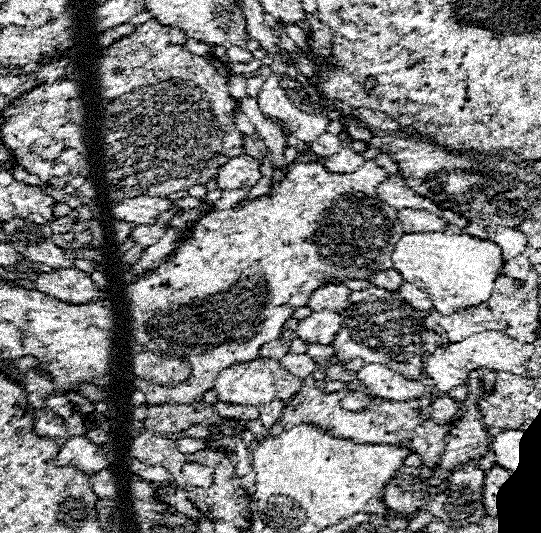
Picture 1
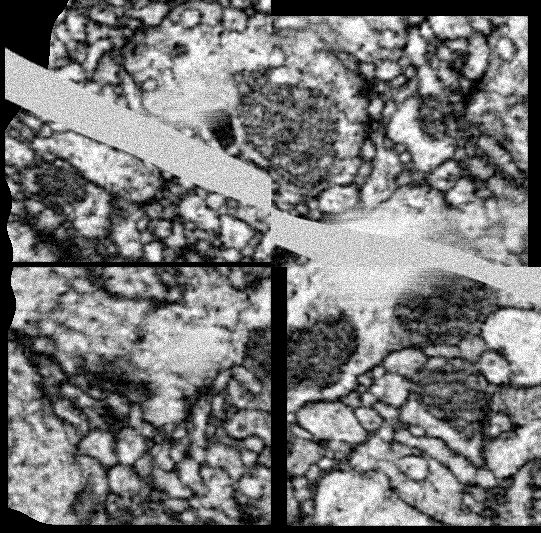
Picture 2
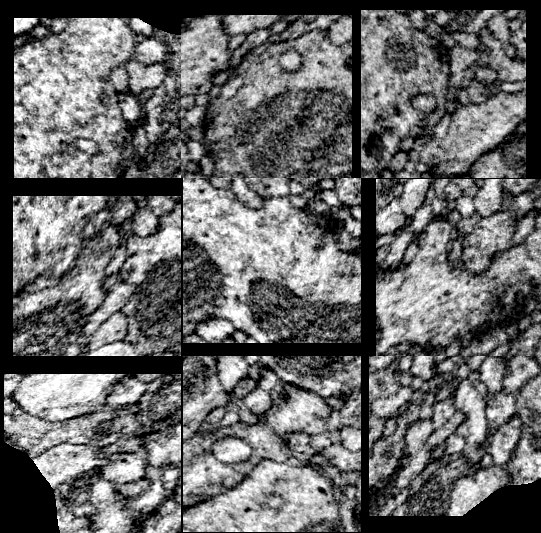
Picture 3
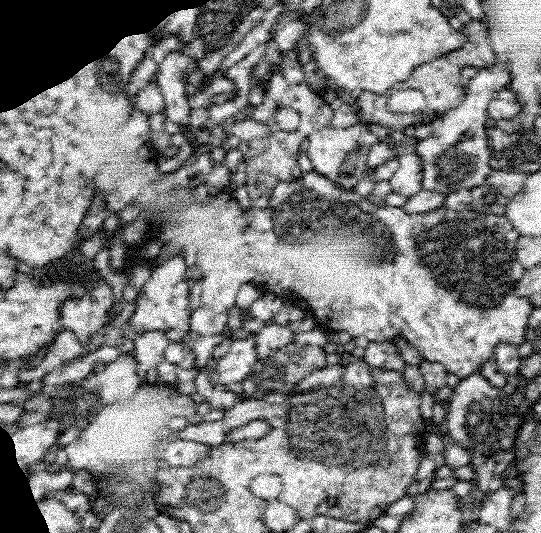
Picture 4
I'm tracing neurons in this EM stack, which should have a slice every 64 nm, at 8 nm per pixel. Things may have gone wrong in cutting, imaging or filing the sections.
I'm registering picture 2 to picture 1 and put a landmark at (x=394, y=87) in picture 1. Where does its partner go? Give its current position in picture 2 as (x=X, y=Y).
(x=523, y=127)

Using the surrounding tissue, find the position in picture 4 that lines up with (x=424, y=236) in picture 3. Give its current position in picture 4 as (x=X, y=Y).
(x=221, y=320)

